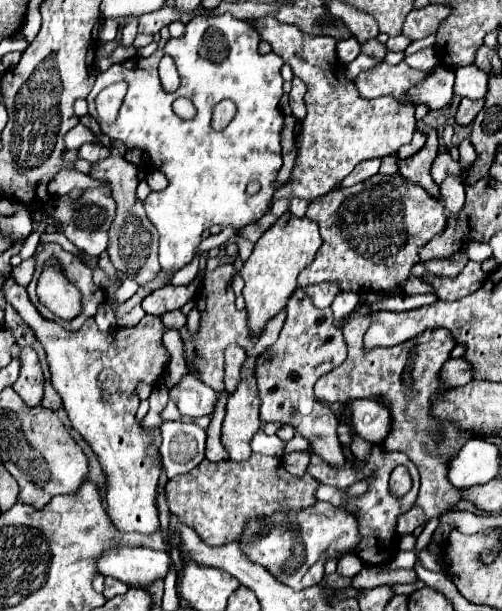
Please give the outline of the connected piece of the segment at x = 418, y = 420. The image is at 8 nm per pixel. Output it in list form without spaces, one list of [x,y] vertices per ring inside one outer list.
[[[350,313],[344,319],[342,325],[342,333],[344,339],[348,343],[348,357],[342,365],[338,365],[336,369],[332,369],[330,373],[322,375],[315,383],[315,397],[325,403],[344,403],[348,399],[374,399],[378,403],[382,403],[384,407],[390,409],[390,417],[392,417],[392,427],[382,443],[384,451],[400,451],[406,453],[410,457],[410,461],[420,467],[420,493],[418,499],[414,503],[414,507],[398,517],[396,531],[399,535],[412,534],[419,526],[419,519],[431,519],[438,517],[444,513],[450,513],[456,509],[458,503],[466,501],[462,497],[462,489],[456,489],[450,481],[448,481],[448,463],[452,461],[452,457],[456,457],[456,453],[460,451],[460,445],[464,445],[464,441],[472,439],[470,431],[462,431],[462,427],[454,427],[450,421],[442,421],[436,419],[432,413],[432,399],[436,395],[444,395],[450,389],[444,387],[444,381],[440,377],[440,369],[444,367],[444,363],[450,359],[450,351],[454,349],[454,345],[458,343],[456,337],[452,337],[452,333],[448,333],[448,329],[426,329],[424,333],[416,335],[414,339],[408,339],[406,343],[400,343],[396,347],[388,347],[388,349],[372,349],[370,353],[358,353],[362,351],[362,337],[366,333],[366,329],[372,323],[372,315],[360,315],[360,313]]]

